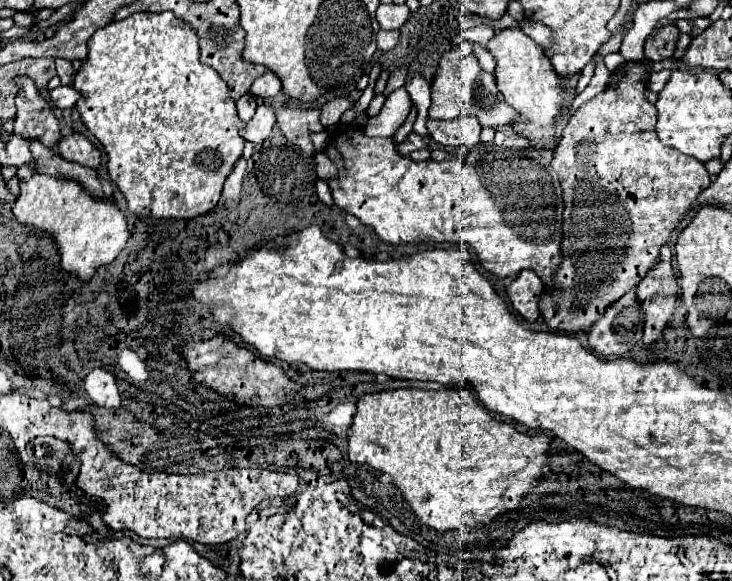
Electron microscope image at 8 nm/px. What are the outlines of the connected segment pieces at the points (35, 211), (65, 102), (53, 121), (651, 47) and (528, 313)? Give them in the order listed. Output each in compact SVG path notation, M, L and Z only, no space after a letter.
M42 173L20 183L20 197L12 207L12 213L18 223L46 231L56 243L62 269L84 283L88 283L100 267L108 267L118 257L130 235L126 219L112 199L98 201L76 181L54 179Z
M60 85L60 87L56 87L54 91L50 91L50 99L52 99L52 103L58 107L58 109L72 109L72 107L76 107L76 103L78 103L78 99L80 99L80 93L70 85L70 87L64 87L64 85Z
M24 77L20 79L20 83L24 85L24 89L16 97L18 117L14 121L14 133L28 141L36 139L42 145L54 149L60 141L60 127L50 103L42 99L32 79Z
M668 25L664 29L660 29L654 37L646 39L644 45L644 53L650 61L664 61L670 59L674 55L676 49L676 41L680 37L680 29L676 25Z
M522 271L506 287L506 295L508 295L512 307L516 309L516 313L520 317L524 317L530 323L534 323L540 315L538 301L540 301L542 291L544 291L544 283L534 271Z

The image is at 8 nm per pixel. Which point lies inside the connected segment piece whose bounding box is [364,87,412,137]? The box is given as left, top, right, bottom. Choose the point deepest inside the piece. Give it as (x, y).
(398, 105)

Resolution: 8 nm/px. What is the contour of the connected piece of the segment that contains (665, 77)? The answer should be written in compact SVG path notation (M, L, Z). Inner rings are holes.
M661 70L656 73L652 73L649 75L648 78L648 89L654 92L660 92L667 81L670 79L671 70Z

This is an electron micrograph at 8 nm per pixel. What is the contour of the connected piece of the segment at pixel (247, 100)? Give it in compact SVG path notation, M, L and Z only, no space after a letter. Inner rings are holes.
M246 93L242 99L238 99L238 101L236 101L236 107L238 107L240 117L242 117L244 121L250 121L250 119L254 117L254 113L256 113L258 101L256 101L256 97L254 97L254 95Z

